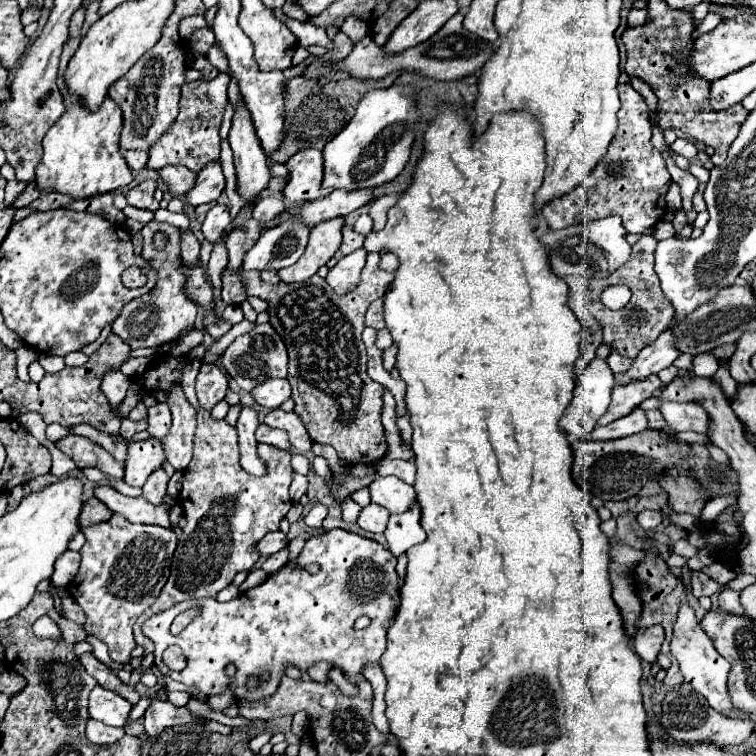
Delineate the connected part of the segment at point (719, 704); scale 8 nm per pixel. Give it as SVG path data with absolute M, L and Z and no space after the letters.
M683 603L679 609L679 617L673 629L673 641L671 641L671 651L679 661L681 673L685 681L705 699L709 705L717 711L733 711L731 699L727 695L727 673L729 673L729 663L715 651L711 639L707 639L705 631L699 627L699 619L695 617L695 611L689 603Z

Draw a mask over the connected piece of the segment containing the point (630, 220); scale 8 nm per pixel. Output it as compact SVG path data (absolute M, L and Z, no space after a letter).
M619 85L619 97L619 129L609 145L603 163L599 163L589 179L575 187L575 191L551 201L547 207L541 209L541 215L545 217L549 229L563 229L607 215L621 215L627 233L643 233L647 227L653 227L663 217L671 175L665 167L663 155L651 145L647 103L631 85Z

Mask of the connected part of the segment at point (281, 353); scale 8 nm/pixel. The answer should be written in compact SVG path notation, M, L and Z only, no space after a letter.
M255 323L255 327L249 333L237 337L225 349L221 365L237 381L237 385L241 389L251 391L251 387L255 387L255 383L263 383L263 379L287 377L287 349L271 325L257 325Z

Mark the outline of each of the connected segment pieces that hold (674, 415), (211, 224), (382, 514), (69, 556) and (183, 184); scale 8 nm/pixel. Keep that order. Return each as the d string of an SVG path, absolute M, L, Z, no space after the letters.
M661 403L659 411L671 431L707 433L707 415L697 403Z
M213 205L207 211L207 217L203 221L203 235L209 243L215 243L223 233L225 227L231 223L231 215L229 215L229 207L227 205Z
M371 503L371 505L361 509L361 515L359 515L357 523L363 531L383 533L385 527L387 527L387 519L389 519L389 511L385 507L379 507L379 505Z
M65 551L55 563L55 573L51 577L51 583L55 587L67 587L75 579L79 563L81 563L81 555L77 551Z
M167 165L167 167L159 169L157 173L173 195L187 193L187 187L191 187L191 183L195 183L195 173L187 171L187 167L181 167L181 165Z

